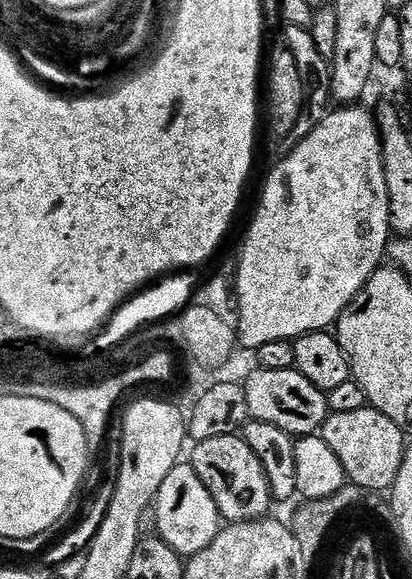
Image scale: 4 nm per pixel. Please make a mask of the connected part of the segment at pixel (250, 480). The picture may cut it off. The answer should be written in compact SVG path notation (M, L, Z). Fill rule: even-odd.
M242 434L212 437L210 441L194 444L189 451L189 466L197 473L197 477L201 477L201 485L205 485L205 489L209 489L209 497L213 497L220 516L228 524L252 523L254 519L264 518L270 512L267 510L273 506L273 500L269 481L265 477L265 469L261 469L261 461L253 453L253 449L249 449L249 445L244 441Z

